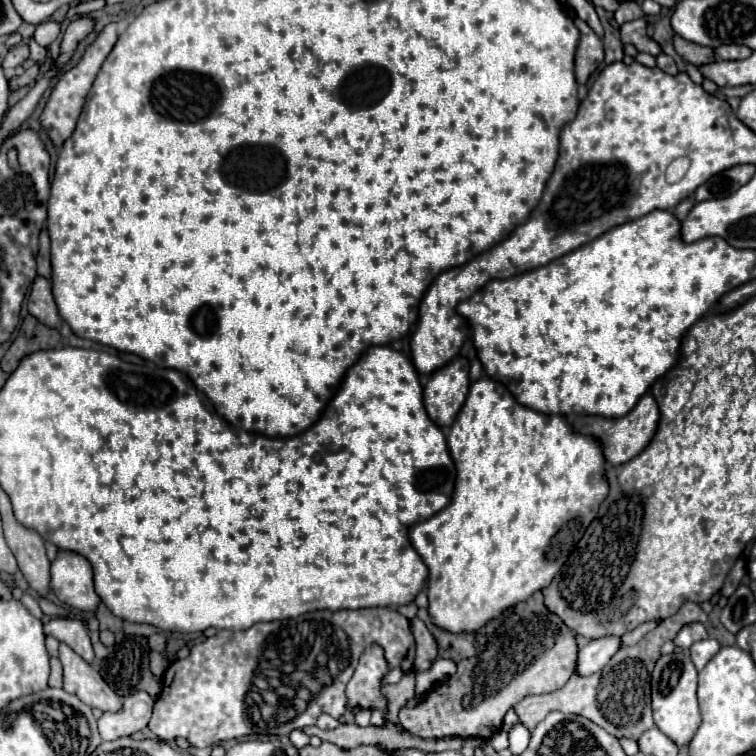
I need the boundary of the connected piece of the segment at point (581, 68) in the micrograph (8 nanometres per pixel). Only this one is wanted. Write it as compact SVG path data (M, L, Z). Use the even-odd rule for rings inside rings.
M574 18L574 20L582 34L578 50L576 50L576 80L578 84L586 84L588 76L604 60L604 48L602 48L602 40L594 34L594 30L584 20L580 18Z

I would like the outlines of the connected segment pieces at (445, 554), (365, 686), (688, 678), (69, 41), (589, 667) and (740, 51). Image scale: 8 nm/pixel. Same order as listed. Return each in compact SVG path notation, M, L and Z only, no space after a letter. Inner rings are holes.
M488 376L472 382L468 398L466 398L462 410L456 414L452 430L448 434L448 448L450 448L450 454L452 454L456 470L458 470L452 502L444 510L440 510L438 514L434 514L432 518L412 526L410 528L410 540L430 570L430 578L428 578L428 602L430 602L430 606L428 606L428 612L432 616L432 622L444 630L448 630L448 632L476 632L486 622L496 618L496 614L500 614L500 610L506 610L508 606L514 606L516 602L522 602L524 598L532 596L536 590L542 590L544 586L548 586L548 582L552 582L556 572L562 568L562 564L566 562L566 558L570 556L570 552L574 550L578 540L582 538L588 524L596 518L600 502L608 496L608 482L604 478L606 458L602 452L602 444L594 436L576 434L562 414L540 414L536 410L530 410L530 408L518 404L516 398L510 394L510 390L502 382L492 380Z
M372 644L362 656L346 686L348 698L348 716L354 716L354 710L388 710L388 698L382 692L382 680L388 674L388 662L384 656L384 648Z
M688 652L660 656L660 660L656 662L652 672L652 710L654 724L678 746L684 746L694 738L700 726L700 710L696 700L696 668Z
M80 18L80 20L70 22L70 26L68 26L66 32L64 32L62 54L60 54L60 58L58 58L58 66L62 66L64 62L70 60L70 56L72 56L72 52L76 50L78 42L92 30L92 26L94 26L94 22L92 22L90 18Z
M604 636L596 638L584 648L580 648L580 658L578 658L578 674L594 674L596 670L602 670L610 658L620 650L622 640L618 636Z
M738 44L718 46L714 52L716 52L718 60L742 60L742 58L748 58L752 54L752 50L748 46L738 46Z

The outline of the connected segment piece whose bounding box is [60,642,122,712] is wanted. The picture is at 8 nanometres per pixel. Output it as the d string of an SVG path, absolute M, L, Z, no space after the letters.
M64 642L60 644L60 662L64 666L64 690L78 696L90 708L98 708L102 712L122 710L122 698L106 684L100 672Z

